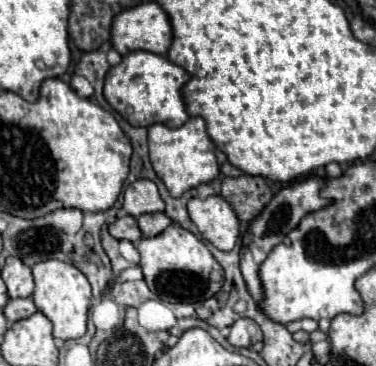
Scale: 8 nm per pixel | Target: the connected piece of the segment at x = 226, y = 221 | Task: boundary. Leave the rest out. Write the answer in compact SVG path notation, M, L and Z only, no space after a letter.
M195 196L189 200L187 210L203 240L211 242L223 252L231 252L235 248L241 234L241 224L237 212L223 196Z

